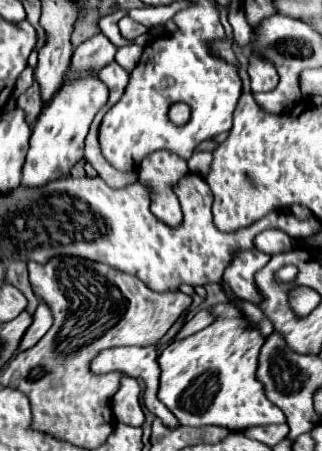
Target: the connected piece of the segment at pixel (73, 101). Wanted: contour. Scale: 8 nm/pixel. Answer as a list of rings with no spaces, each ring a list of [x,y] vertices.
[[[65,77],[63,87],[55,93],[49,107],[41,111],[33,125],[31,147],[27,151],[27,159],[23,165],[21,187],[41,187],[45,183],[63,179],[69,175],[71,167],[83,159],[85,137],[89,133],[89,125],[99,109],[107,103],[109,91],[101,79],[81,79],[69,81]]]

